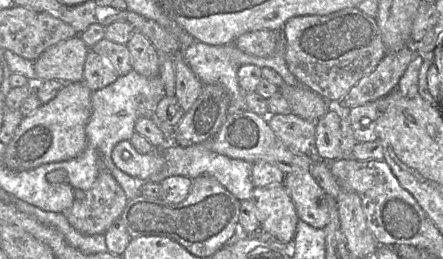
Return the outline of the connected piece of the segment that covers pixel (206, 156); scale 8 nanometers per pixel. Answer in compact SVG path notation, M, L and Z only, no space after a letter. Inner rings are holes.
M212 138L185 148L178 145L167 144L164 148L157 149L160 150L160 153L164 156L165 164L146 181L160 183L171 176L179 175L194 179L201 175L209 175L217 179L238 200L243 201L250 199L255 189L251 181L253 163L241 159L233 159L214 152L210 148L211 139Z

